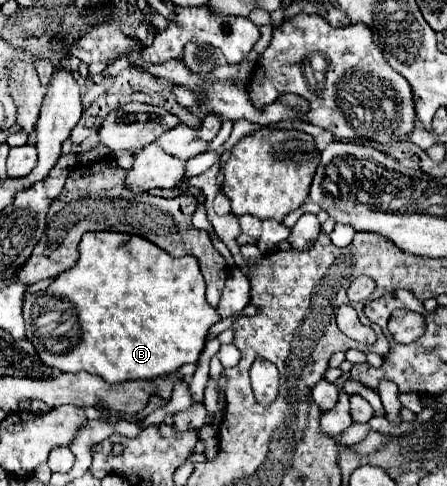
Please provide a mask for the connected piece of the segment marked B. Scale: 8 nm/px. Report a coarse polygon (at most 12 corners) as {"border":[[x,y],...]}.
{"border":[[85,233],[25,297],[27,339],[107,383],[197,363],[195,257]]}

